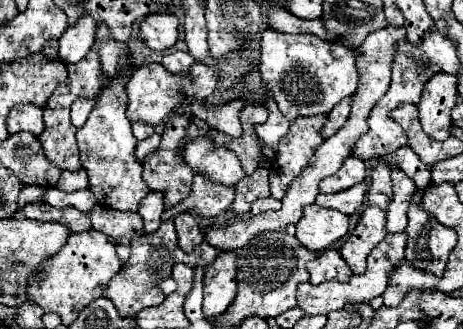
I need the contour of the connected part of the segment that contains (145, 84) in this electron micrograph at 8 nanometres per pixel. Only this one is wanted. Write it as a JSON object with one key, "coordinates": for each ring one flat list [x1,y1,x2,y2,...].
{"coordinates":[[148,63,144,67,134,67,132,65,132,79,126,85,126,93,128,93,128,119,130,121,144,121,150,125,160,125,166,123,166,119,170,117,170,113,174,113,174,109,180,109,184,105,190,105,192,101,202,101,208,95,212,95,212,91,216,89,220,75,216,67,204,65,204,63,196,63,190,69,190,75,182,77,182,75,170,75,162,65,158,63]]}

